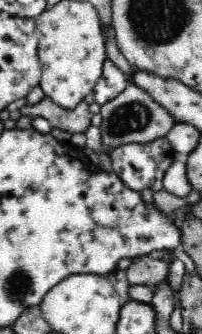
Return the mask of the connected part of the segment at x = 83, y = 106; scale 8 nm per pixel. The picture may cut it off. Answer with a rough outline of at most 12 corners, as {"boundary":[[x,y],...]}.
{"boundary":[[49,97],[23,106],[18,115],[41,117],[52,127],[73,134],[92,126],[84,101],[73,109]]}

